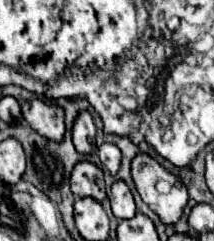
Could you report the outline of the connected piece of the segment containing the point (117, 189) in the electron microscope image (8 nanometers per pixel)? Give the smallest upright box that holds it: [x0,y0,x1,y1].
[111,181,137,221]

